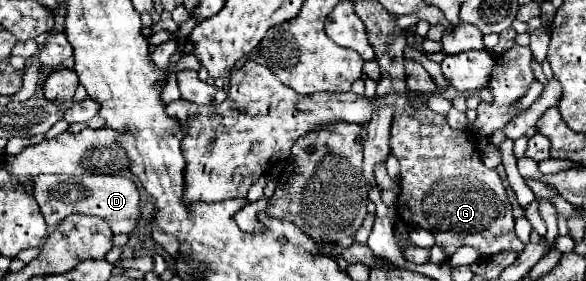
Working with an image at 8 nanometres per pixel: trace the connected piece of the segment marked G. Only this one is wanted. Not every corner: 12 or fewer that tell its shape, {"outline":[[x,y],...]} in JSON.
{"outline":[[405,58],[411,106],[395,112],[399,218],[451,258],[523,252],[497,170],[427,100]]}

